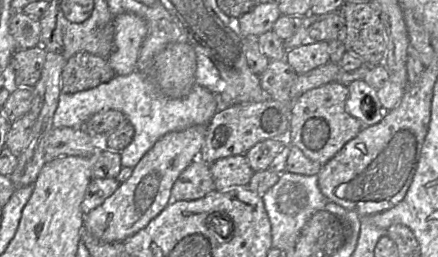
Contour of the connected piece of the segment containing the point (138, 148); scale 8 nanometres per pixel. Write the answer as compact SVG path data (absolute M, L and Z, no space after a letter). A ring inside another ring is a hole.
M134 71L124 76L116 75L110 81L92 89L76 93L61 92L53 117L53 128L83 128L85 122L94 114L106 110L118 110L134 127L132 141L120 152L121 164L122 167L134 168L164 135L194 125L208 125L219 108L218 96L197 84L186 97L169 98L158 90L150 76Z

